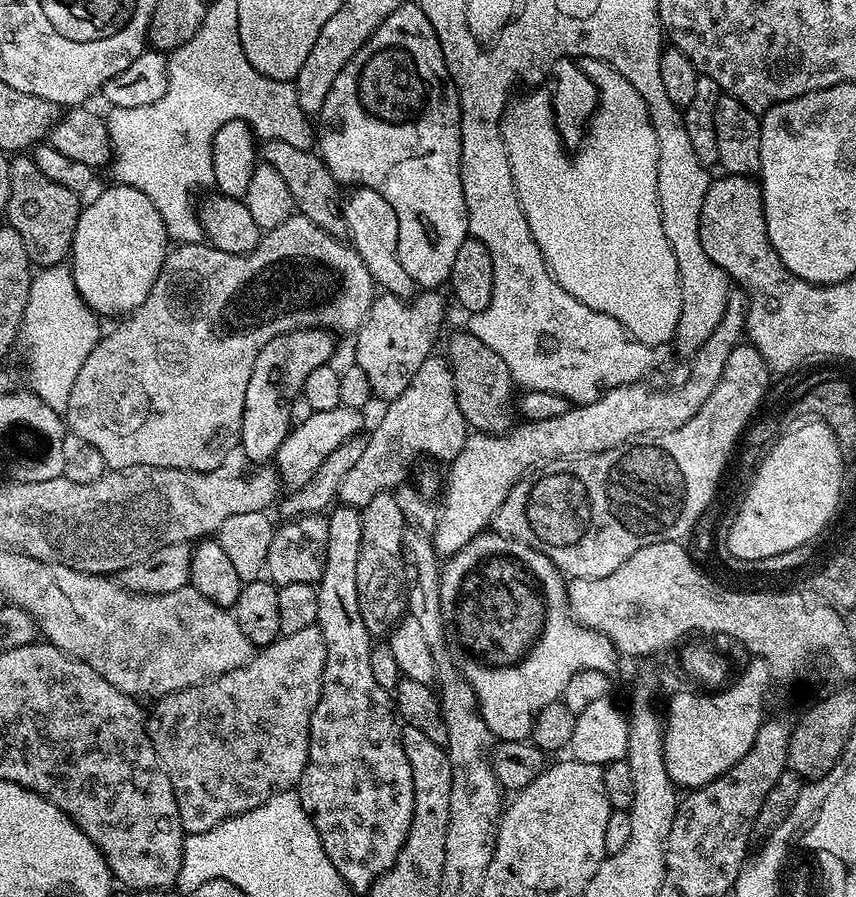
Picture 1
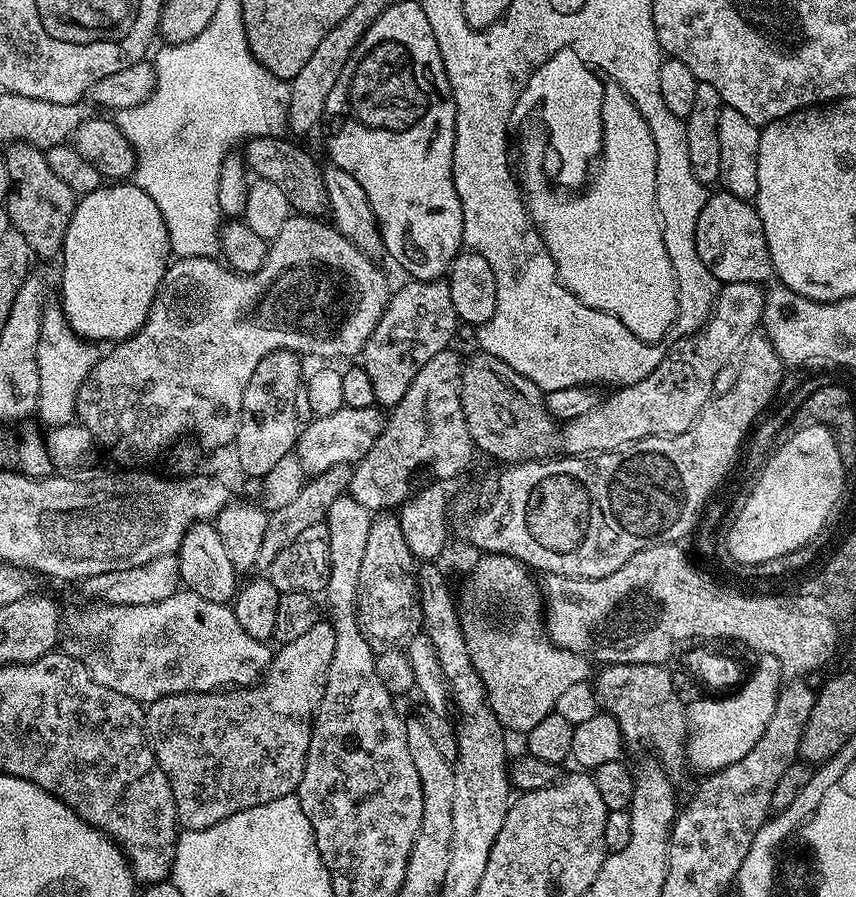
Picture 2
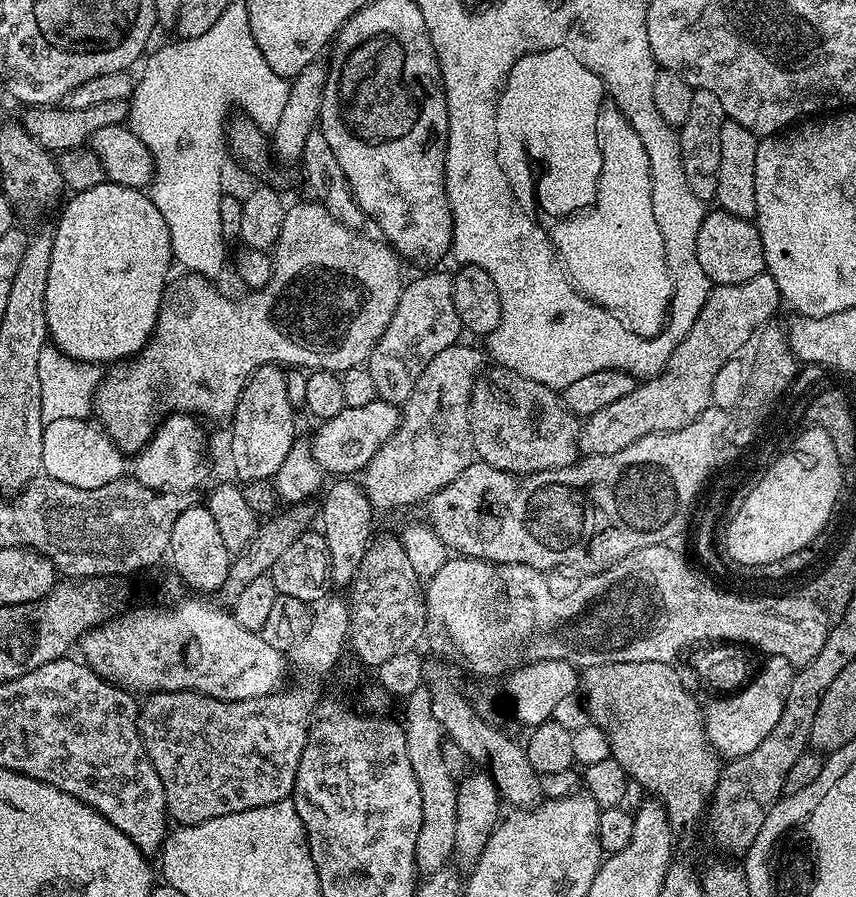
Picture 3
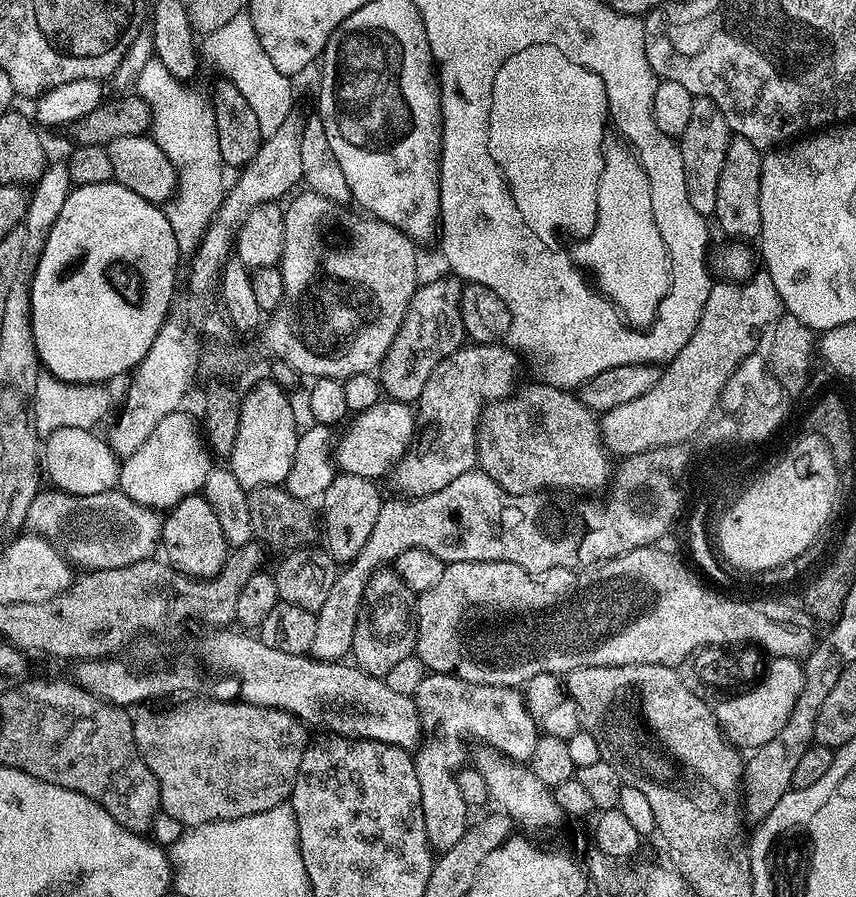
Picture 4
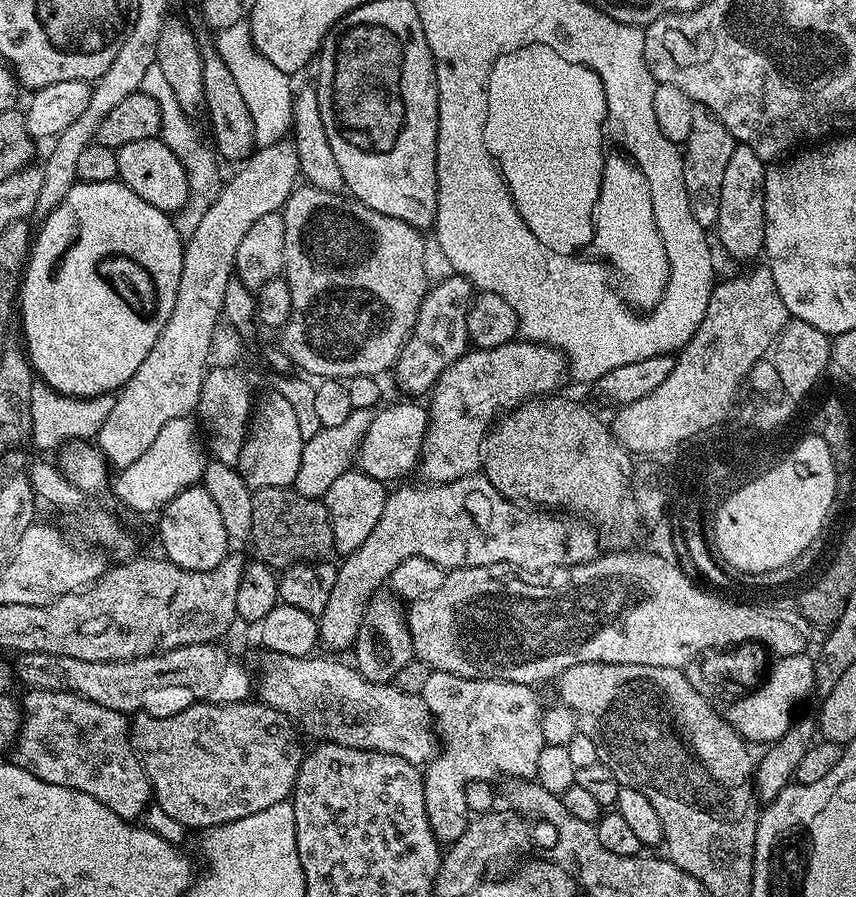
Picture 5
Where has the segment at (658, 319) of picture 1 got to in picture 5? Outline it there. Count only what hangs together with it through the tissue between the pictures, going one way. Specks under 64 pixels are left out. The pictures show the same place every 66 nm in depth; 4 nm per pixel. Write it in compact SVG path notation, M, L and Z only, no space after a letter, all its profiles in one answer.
M605 155L600 196L595 211L595 232L590 245L593 252L613 273L621 276L619 291L633 309L651 310L664 297L670 266L666 246L654 218L650 186L627 155Z

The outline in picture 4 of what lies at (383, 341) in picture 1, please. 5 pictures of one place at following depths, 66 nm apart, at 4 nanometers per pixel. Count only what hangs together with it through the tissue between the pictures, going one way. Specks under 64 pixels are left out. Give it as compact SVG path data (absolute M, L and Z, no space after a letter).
M445 274L441 280L432 280L429 284L421 283L417 287L410 298L406 318L398 334L394 334L394 342L390 342L390 350L386 350L384 361L378 369L380 386L387 399L415 405L434 366L438 366L438 362L454 354L465 343L460 309L461 287L461 281L451 274Z

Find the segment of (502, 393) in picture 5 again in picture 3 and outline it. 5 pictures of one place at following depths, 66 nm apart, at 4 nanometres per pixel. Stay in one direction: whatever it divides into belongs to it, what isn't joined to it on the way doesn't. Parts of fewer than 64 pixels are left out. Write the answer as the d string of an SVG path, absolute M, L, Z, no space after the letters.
M457 342L446 346L446 350L442 350L430 361L430 366L426 366L422 378L418 378L410 398L402 406L398 430L394 430L392 437L364 467L358 483L363 488L366 498L372 503L373 509L408 508L411 504L420 503L423 505L433 494L442 491L450 482L454 482L458 474L466 470L466 466L473 464L470 398L477 377L485 371L485 353L483 351L480 353L478 349L464 343Z

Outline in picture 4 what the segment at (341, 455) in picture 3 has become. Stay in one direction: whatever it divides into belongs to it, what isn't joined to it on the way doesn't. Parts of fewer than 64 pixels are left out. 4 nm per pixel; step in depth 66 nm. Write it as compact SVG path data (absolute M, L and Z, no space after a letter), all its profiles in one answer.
M381 398L370 410L357 412L347 421L344 433L334 444L334 463L340 472L358 474L367 480L384 477L404 456L418 431L418 420L411 404Z

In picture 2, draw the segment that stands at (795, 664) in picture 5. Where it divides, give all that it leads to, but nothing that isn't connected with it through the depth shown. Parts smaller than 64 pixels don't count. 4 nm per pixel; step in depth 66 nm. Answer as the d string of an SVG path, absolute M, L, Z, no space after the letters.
M763 654L752 668L752 673L747 673L746 679L731 694L720 694L717 700L696 700L687 705L688 714L688 739L684 745L684 755L687 767L697 768L700 774L711 774L738 762L762 738L770 718L774 715L774 702L778 698L782 681L785 679L782 666L774 654Z

